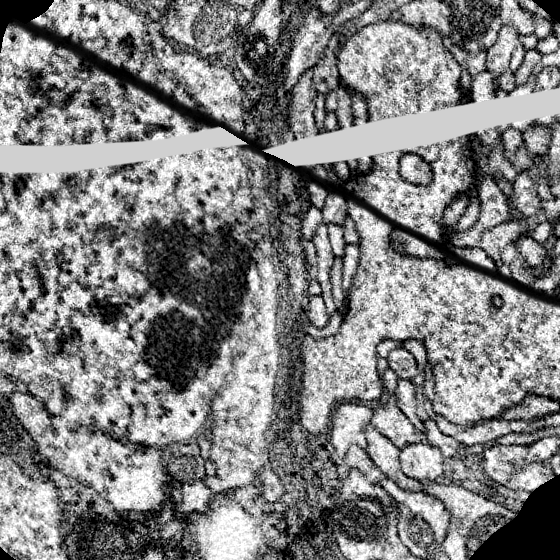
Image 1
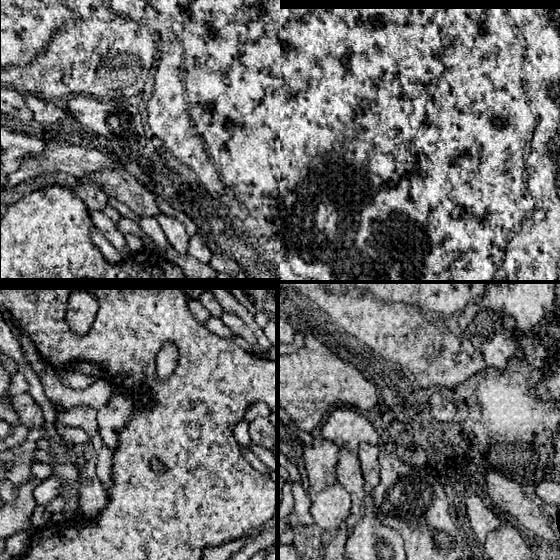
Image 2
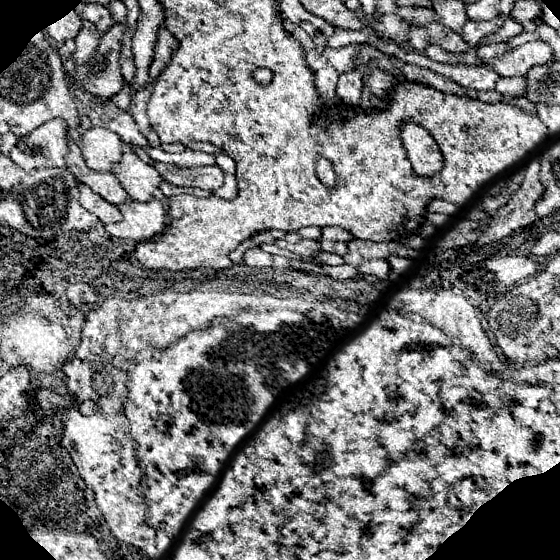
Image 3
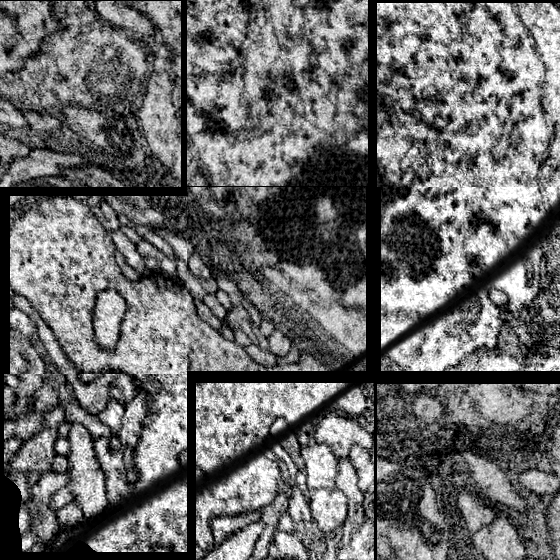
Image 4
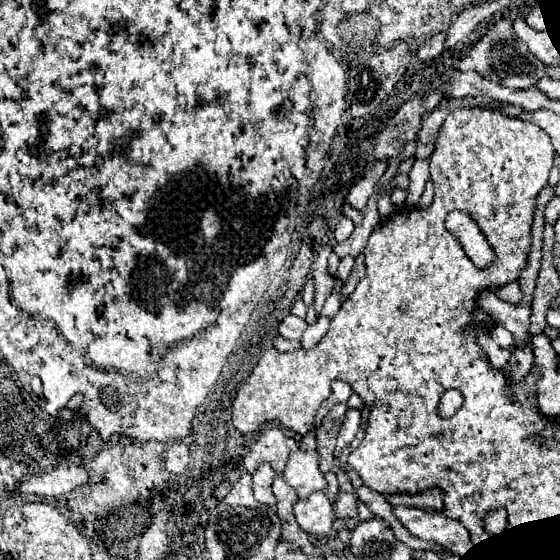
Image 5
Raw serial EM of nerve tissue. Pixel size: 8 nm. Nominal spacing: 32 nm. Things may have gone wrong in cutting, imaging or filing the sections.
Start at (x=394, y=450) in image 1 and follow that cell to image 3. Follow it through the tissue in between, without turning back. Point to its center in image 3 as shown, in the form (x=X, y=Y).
(x=105, y=184)

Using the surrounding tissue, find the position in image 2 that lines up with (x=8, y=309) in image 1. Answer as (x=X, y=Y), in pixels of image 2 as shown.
(x=477, y=93)

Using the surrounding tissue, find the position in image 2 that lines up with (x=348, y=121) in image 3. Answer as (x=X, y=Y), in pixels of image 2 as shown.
(x=118, y=376)

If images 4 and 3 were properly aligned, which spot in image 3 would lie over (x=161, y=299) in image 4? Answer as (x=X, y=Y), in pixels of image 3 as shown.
(x=397, y=209)

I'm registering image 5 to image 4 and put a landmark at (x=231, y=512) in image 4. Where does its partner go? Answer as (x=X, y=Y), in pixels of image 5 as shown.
(x=417, y=492)

